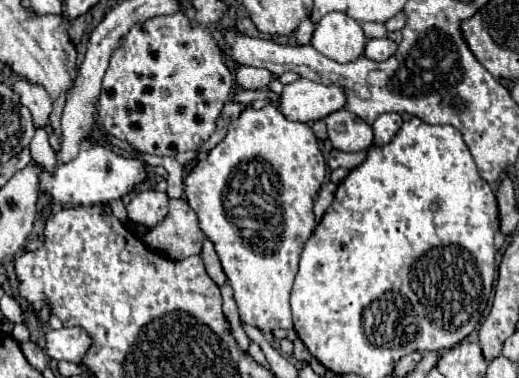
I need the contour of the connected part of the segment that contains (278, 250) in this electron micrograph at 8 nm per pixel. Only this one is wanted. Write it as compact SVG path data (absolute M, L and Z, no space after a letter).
M267 104L261 110L247 106L239 120L229 126L225 140L219 142L207 154L207 158L199 160L195 168L191 168L191 172L185 176L185 198L189 206L195 208L203 234L215 244L227 274L227 282L235 290L235 302L243 324L255 326L261 332L293 328L289 290L299 266L299 252L317 226L313 214L313 198L325 180L325 172L327 166L311 126L289 122L275 106Z

